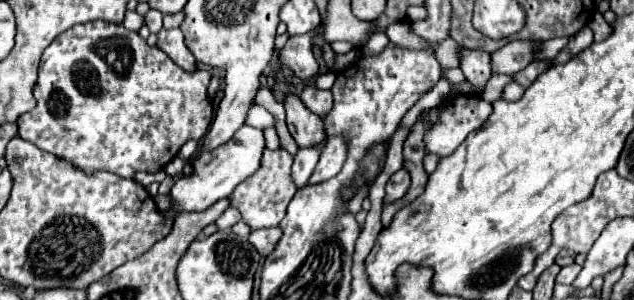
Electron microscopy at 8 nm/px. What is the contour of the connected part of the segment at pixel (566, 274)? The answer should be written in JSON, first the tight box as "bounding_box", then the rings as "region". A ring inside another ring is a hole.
{"bounding_box":[557,264,581,284],"region":[[[579,264],[565,266],[565,268],[561,268],[561,272],[557,274],[557,282],[559,282],[559,284],[573,284],[573,280],[577,278],[579,272],[581,272],[581,266],[579,266]]]}

